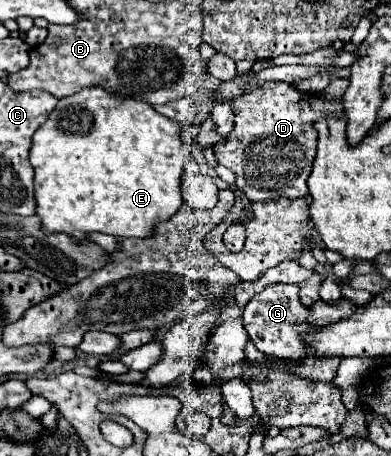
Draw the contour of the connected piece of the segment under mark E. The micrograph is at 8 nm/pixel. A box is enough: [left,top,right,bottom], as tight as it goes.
[30,87,190,243]

